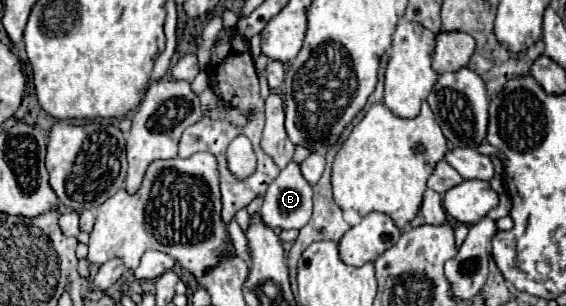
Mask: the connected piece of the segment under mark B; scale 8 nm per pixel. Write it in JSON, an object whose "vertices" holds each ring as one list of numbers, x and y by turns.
{"vertices":[[290,162,268,186,260,216,274,232,300,230,308,224,312,218,312,186,304,180,296,162]]}

